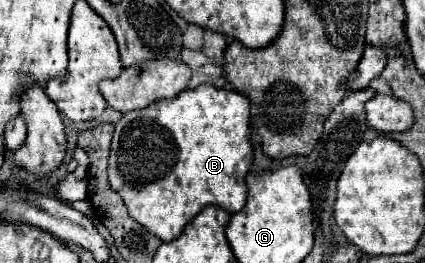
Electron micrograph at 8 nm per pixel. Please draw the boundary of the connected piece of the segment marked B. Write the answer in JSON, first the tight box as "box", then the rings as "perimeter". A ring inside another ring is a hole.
{"box":[108,84,252,242],"perimeter":[[[200,84],[198,88],[192,88],[192,90],[186,88],[184,92],[174,96],[174,100],[156,100],[154,104],[148,104],[146,108],[122,114],[122,118],[114,126],[114,138],[112,138],[112,146],[110,146],[110,158],[108,158],[108,180],[110,180],[110,186],[122,196],[122,200],[128,208],[128,214],[138,224],[142,224],[148,232],[152,232],[154,236],[158,236],[164,242],[170,242],[176,236],[180,236],[180,232],[184,230],[188,220],[192,220],[202,208],[206,208],[210,204],[220,206],[230,214],[238,212],[246,204],[248,190],[244,184],[244,176],[250,170],[250,164],[252,164],[252,144],[250,144],[250,102],[248,102],[248,98],[236,90],[214,88],[212,84]]]}

